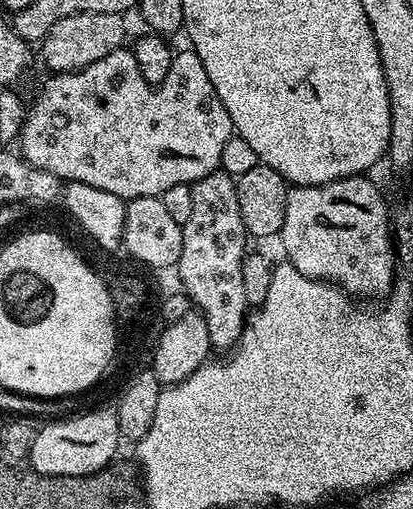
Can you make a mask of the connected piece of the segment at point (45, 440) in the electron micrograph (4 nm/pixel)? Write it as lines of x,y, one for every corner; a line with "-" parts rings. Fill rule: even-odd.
116,409
89,410
78,412
72,416
62,417
60,420
49,420
38,429
35,440
29,449
28,465
39,474
51,476
83,476
94,474
97,470
104,470
114,461
117,445
123,442

